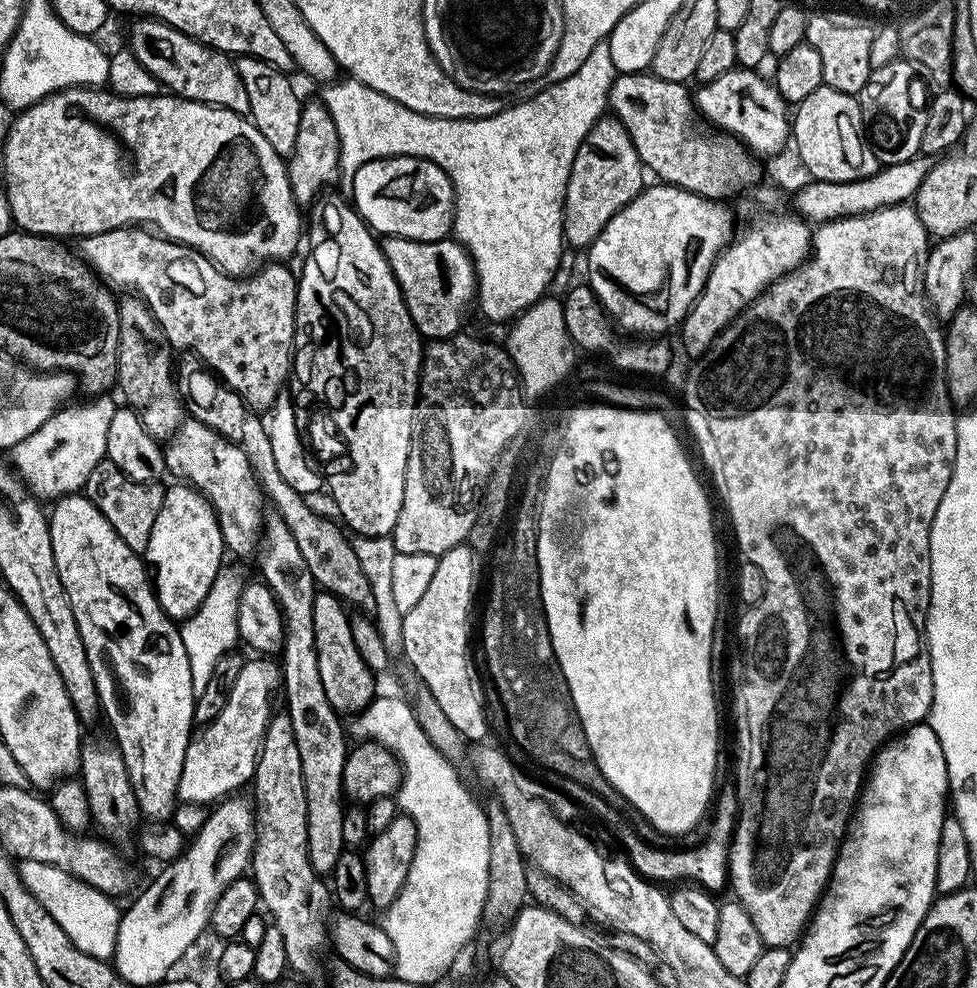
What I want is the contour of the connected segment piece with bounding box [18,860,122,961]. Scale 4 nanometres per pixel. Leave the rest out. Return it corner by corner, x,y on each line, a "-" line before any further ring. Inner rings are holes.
20,860
18,864
20,877
34,898
46,906
46,912
66,930
70,942
78,950
90,954
99,960
111,961
118,945
116,935
122,915
121,909
116,909
117,901
97,888
91,888
82,883
71,872
62,870
58,866
50,866
46,862
34,860

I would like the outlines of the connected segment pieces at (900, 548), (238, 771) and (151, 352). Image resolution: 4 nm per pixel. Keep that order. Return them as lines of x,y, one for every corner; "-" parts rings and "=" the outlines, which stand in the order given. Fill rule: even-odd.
911,203
891,204
889,208
879,208
861,216
843,216
841,220
829,220
813,231
812,250
807,260
776,280
768,287
750,307
740,312
735,320
731,320
714,338
707,352
695,361
696,364
688,372
684,380
684,404
692,411
692,416
708,431
704,440
704,456
712,467
712,480
728,507
728,516
732,519
732,528
736,531
736,544
744,551
743,559
747,563
758,566
762,570
764,579
764,593
762,598
747,609
748,612
740,620
736,628
736,636
740,639
740,677
736,680
736,689
732,696
736,699
736,736
740,739
740,753
734,756
736,770
736,798
738,801
738,819
732,838
730,849
730,888
733,888
735,899
740,901
750,918
754,918
754,926
762,938
765,946
770,948
791,949
803,937
811,919
813,911
828,887
828,879
832,876
832,868
836,864
836,857
840,850
840,841
848,830
853,811
860,799
862,785
866,779
866,769
875,757
877,748
889,738
929,719
934,698
934,678
932,677
932,659
928,653
926,639
926,621
928,618
928,603
932,597
932,567
930,566
930,534
932,523
938,514
938,506
942,502
942,494
946,494
946,486
950,486
952,467
956,461
956,421
957,413
950,394
948,393
948,375
946,374
946,346
945,333
932,309
928,307
928,297
924,295
924,269
922,258
930,251
930,237
922,222
918,218
915,207
=
252,658
243,666
238,680
234,682
233,689
226,701
226,706
213,721
203,725
201,734
193,735
191,742
188,743
186,758
182,766
182,778
178,782
178,796
181,801
188,804
208,804
219,802
232,792
235,788
240,788
244,783
251,781
256,775
256,760
260,757
260,747
262,738
266,734
268,719
274,715
272,708
272,695
277,695
281,687
279,667
275,663
271,664
268,658
=
135,294
129,297
129,300
119,301
120,341
116,355
116,384
124,395
123,403
136,413
150,435
171,438
186,416
186,408
184,410
180,405
181,393
180,396
176,393
176,384
172,381
174,349
164,339
164,332
148,305

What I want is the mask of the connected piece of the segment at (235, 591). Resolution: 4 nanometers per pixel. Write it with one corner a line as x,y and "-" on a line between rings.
221,567
207,591
206,598
203,599
202,606
181,623
180,637
190,661
191,686
196,696
200,696
206,689
217,660
228,651
233,651
239,641
237,612
243,585
244,578
236,569

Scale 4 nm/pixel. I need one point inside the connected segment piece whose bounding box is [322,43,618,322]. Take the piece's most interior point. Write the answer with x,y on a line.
509,171

